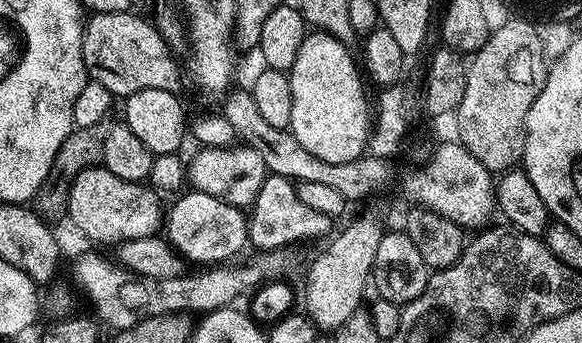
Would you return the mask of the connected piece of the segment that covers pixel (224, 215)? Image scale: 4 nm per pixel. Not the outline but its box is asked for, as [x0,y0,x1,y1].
[164,190,248,266]

